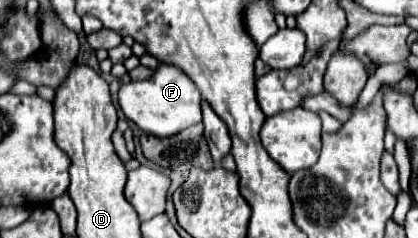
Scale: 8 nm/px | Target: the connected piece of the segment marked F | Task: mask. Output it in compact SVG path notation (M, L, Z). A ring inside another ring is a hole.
M158 65L154 75L146 81L130 81L120 87L118 105L126 119L134 121L144 133L156 137L170 137L172 133L180 133L190 125L202 123L202 97L196 89L194 81L172 65Z

